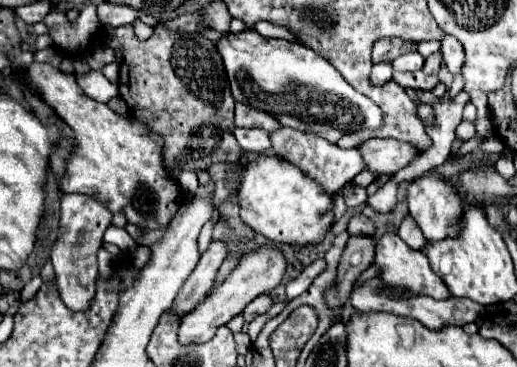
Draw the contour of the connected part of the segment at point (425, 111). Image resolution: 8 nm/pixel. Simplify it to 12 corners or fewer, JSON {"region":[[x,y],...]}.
{"region":[[420,104],[416,114],[424,126],[434,124],[434,108]]}

